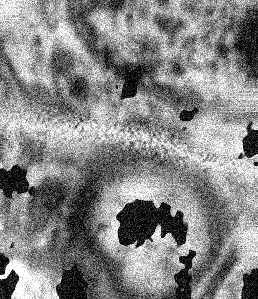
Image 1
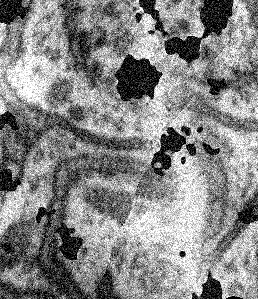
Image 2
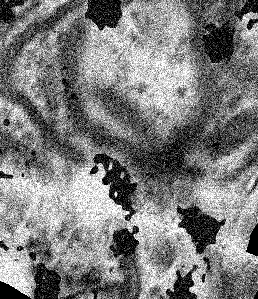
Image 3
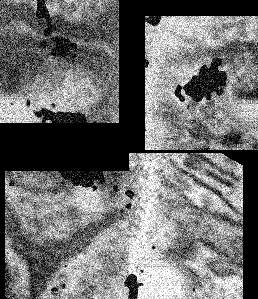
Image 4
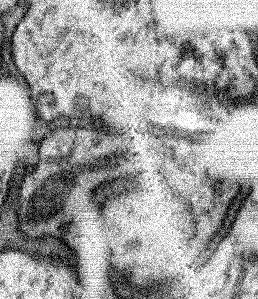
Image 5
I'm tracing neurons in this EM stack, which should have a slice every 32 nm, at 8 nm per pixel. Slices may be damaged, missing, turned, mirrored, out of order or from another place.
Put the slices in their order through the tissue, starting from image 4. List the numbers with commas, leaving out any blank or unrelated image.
4, 5, 1, 3, 2

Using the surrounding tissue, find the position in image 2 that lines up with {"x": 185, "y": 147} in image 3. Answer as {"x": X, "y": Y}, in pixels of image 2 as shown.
{"x": 57, "y": 202}

